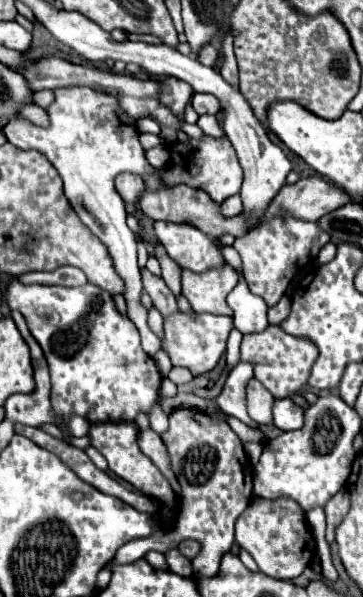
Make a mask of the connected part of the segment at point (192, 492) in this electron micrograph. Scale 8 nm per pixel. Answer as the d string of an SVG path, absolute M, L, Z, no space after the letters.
M174 409L170 413L170 427L162 433L162 441L168 449L172 471L180 481L182 511L172 531L158 531L152 537L142 537L122 545L116 557L108 563L108 569L122 563L134 563L148 551L166 553L182 541L194 539L200 543L200 553L192 559L196 577L214 577L220 569L224 553L235 543L236 519L248 507L252 499L252 467L242 449L240 437L228 427L226 421L210 419L198 409Z

